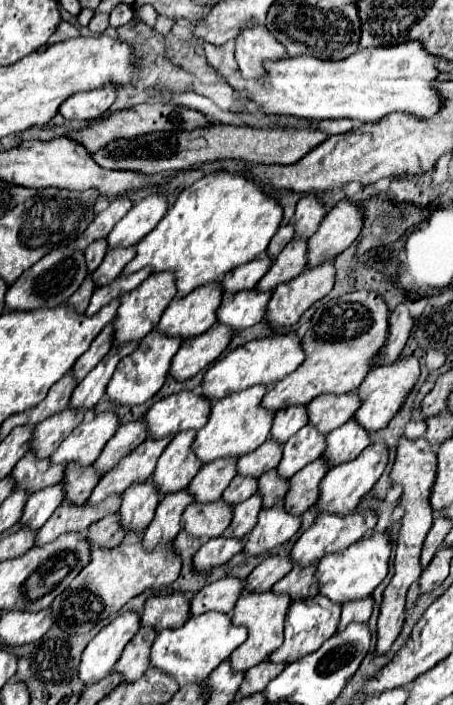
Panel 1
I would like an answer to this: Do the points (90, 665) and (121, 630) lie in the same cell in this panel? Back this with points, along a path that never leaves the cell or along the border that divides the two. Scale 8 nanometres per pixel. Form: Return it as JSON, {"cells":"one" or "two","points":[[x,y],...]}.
{"cells":"one","points":[[104,660]]}

